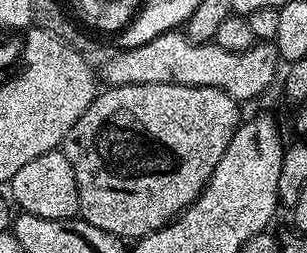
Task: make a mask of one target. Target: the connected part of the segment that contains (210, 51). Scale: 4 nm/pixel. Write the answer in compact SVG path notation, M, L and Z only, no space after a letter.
M169 30L163 36L155 36L155 40L139 44L139 48L116 53L102 64L101 70L99 66L99 78L106 87L131 84L206 86L227 92L241 104L259 97L273 81L276 83L279 78L277 65L282 65L283 62L273 42L254 41L250 50L231 52L227 48L219 48L214 41L193 42L177 30Z

